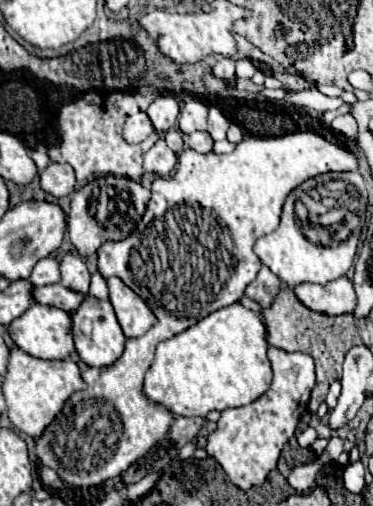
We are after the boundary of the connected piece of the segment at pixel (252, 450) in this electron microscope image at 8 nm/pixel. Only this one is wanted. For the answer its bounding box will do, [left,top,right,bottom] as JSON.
[204,346,316,490]

